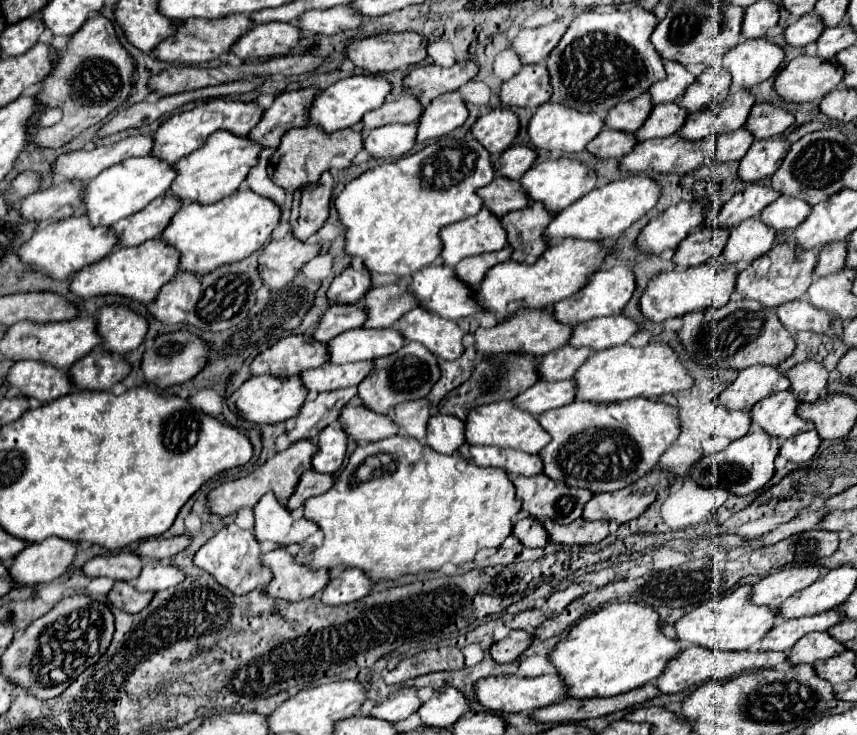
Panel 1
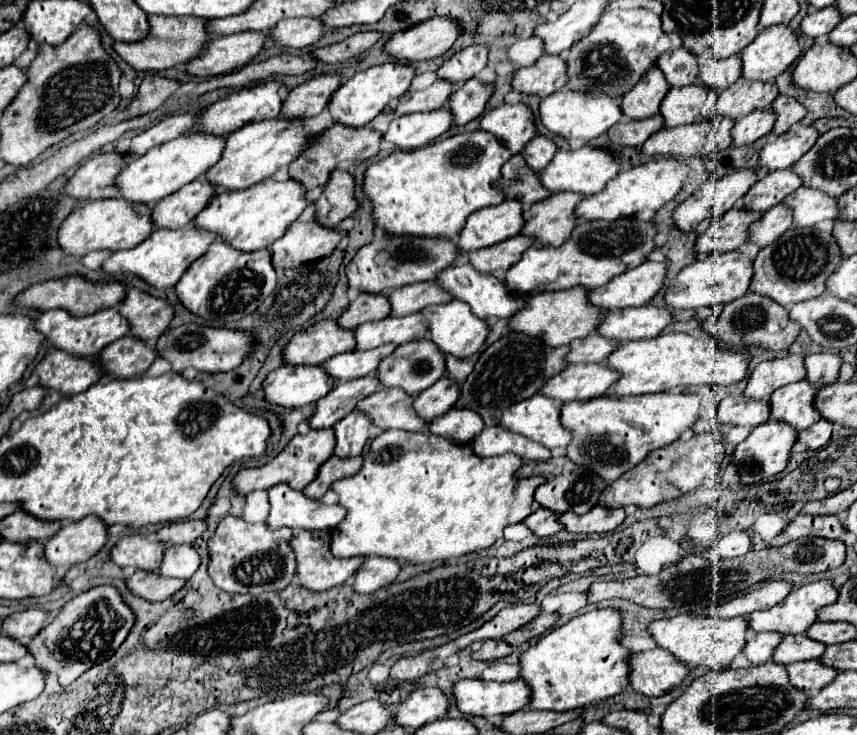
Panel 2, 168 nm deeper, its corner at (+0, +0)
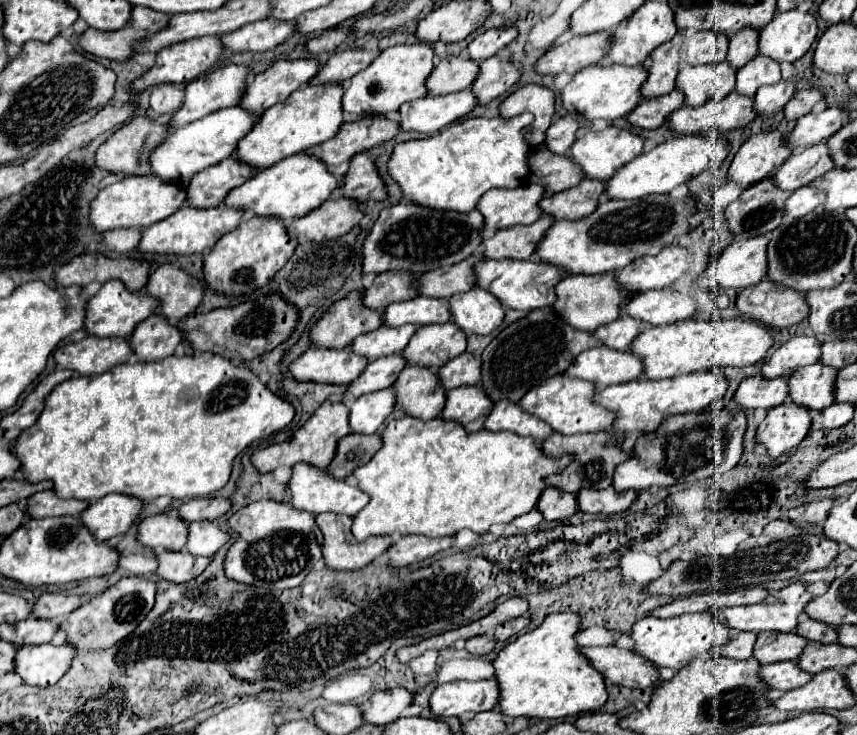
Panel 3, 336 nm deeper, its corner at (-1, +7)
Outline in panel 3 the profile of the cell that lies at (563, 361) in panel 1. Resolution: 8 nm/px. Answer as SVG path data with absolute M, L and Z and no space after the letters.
M619 317L607 325L601 325L591 335L603 347L625 351L629 347L629 343L633 341L633 337L639 333L639 329L641 329L641 321L633 321L631 317Z

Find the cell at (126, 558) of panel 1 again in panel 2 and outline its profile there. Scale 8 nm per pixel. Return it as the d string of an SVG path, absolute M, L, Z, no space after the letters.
M124 536L112 550L112 560L118 566L136 566L140 570L158 570L164 560L166 546L148 536Z

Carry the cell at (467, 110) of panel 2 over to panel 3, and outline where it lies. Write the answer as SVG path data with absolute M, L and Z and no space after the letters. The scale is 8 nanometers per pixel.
M489 57L481 61L477 81L471 85L477 105L487 105L491 99L507 93L511 85L517 83L519 75L519 67L515 67L511 61L501 61L499 57Z

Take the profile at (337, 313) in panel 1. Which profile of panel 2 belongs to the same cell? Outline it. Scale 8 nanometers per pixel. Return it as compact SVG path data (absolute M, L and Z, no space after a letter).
M360 294L354 302L350 302L348 310L338 318L338 324L342 328L356 328L364 322L380 320L390 316L390 304L384 294Z

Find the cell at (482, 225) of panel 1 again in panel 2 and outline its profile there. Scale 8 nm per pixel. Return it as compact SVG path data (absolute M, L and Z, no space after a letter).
M504 200L500 206L488 206L470 214L460 232L458 246L462 252L486 248L520 234L522 226L522 204L518 200Z

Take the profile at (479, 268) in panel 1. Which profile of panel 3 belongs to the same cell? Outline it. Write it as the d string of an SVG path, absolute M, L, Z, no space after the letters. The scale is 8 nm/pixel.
M551 215L539 217L533 225L517 225L513 229L495 231L491 237L483 239L485 259L531 259L537 243L545 235L545 229L553 225Z

